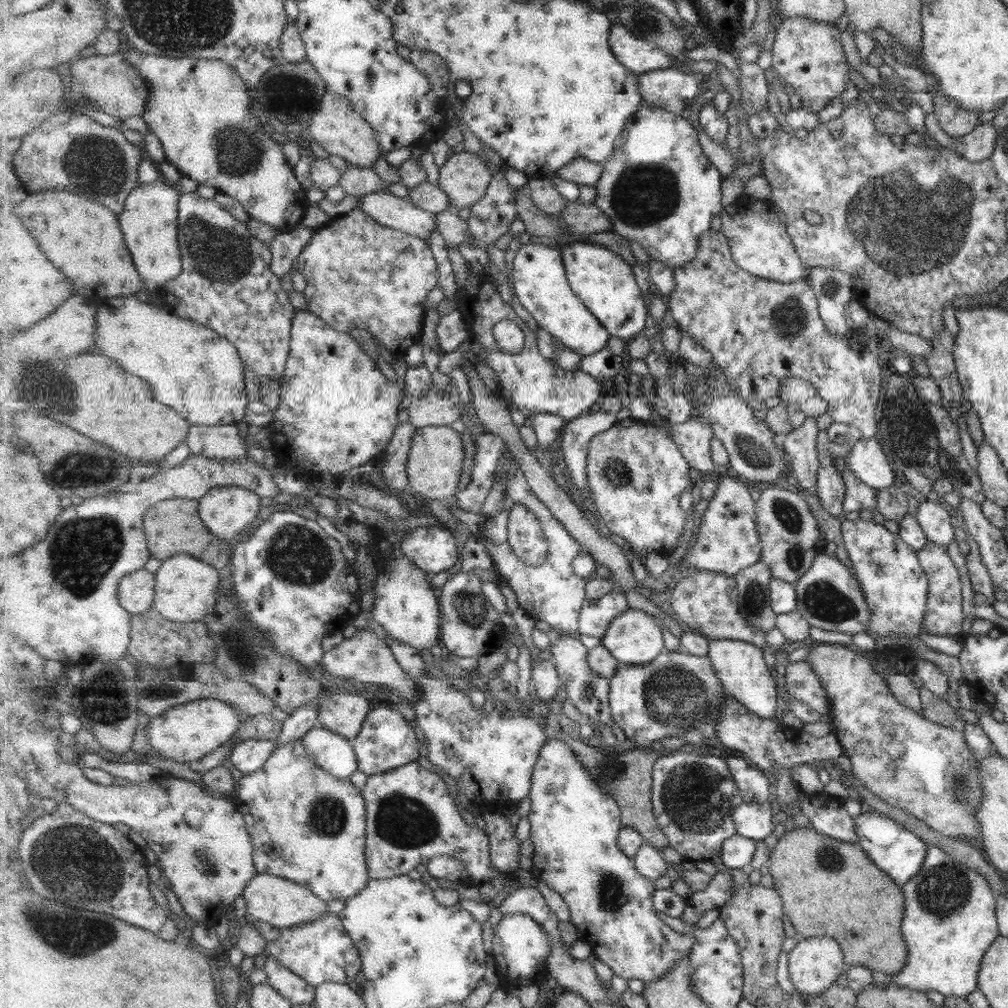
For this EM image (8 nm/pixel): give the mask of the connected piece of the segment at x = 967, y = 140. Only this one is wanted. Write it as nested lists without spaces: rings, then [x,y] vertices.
[[[929,112],[924,114],[924,127],[928,136],[941,147],[954,150],[969,162],[989,159],[993,152],[996,132],[990,122],[984,124],[979,122],[971,132],[952,137],[940,129],[937,119]]]

